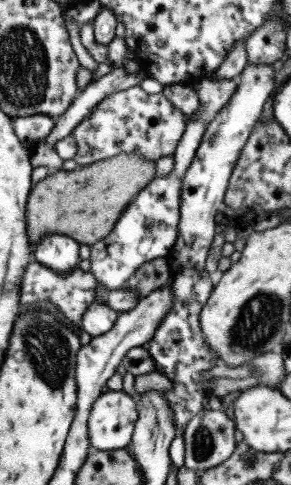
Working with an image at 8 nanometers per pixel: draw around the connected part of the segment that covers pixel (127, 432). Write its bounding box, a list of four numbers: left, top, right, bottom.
[87,391,138,451]

